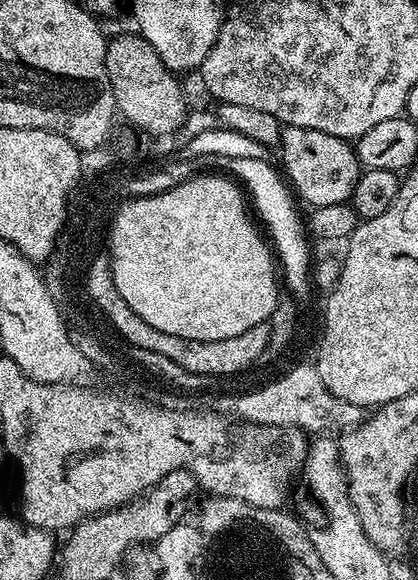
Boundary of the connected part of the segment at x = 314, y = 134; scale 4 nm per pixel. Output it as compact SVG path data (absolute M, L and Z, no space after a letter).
M285 127L280 134L278 153L284 159L283 175L295 195L308 206L321 208L351 201L352 191L362 171L355 147L349 141L322 130Z

